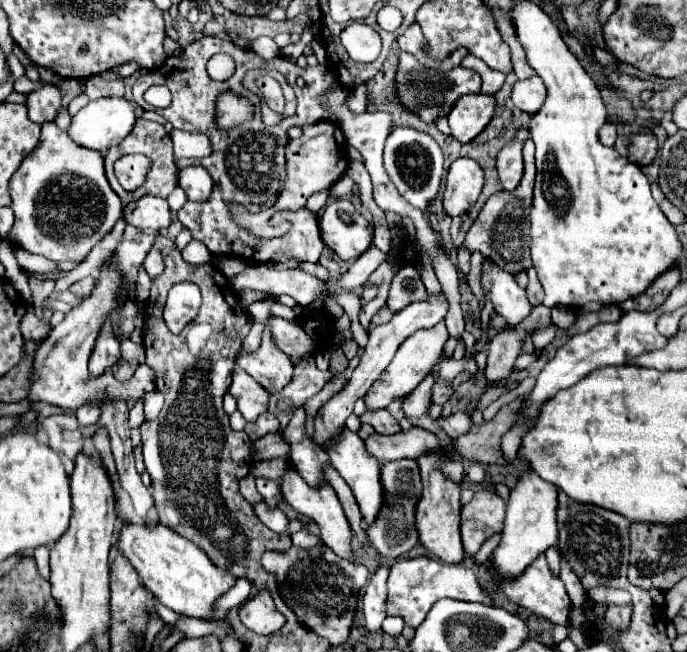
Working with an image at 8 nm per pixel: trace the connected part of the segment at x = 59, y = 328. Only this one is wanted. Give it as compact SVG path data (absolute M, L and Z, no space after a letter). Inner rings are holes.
M101 269L101 277L95 283L93 293L67 317L53 327L51 335L43 341L37 349L33 367L31 367L31 387L29 399L45 401L63 409L75 411L81 405L97 405L101 397L141 397L147 391L153 391L153 371L147 365L139 365L131 381L119 382L115 379L111 369L103 375L93 377L89 373L87 359L93 351L93 343L97 339L97 331L101 329L101 319L109 317L109 311L115 307L117 301L117 275L113 271Z

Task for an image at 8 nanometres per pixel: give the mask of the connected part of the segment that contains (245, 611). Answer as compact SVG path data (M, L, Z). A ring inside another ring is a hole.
M267 587L259 589L255 597L247 599L239 607L241 623L257 635L273 635L285 625L285 615L275 607L275 601Z

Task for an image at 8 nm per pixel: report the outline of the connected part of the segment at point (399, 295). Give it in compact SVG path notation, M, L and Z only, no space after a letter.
M401 265L391 281L387 307L393 313L397 313L399 309L407 307L409 303L413 303L417 299L425 299L425 295L427 295L427 291L421 283L421 277L417 275L417 267L415 265Z

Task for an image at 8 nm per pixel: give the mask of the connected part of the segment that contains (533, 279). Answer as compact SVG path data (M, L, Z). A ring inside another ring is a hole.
M531 267L527 273L529 273L527 297L529 297L531 305L537 305L537 303L541 303L541 301L543 301L543 285L541 285L541 283L539 283L539 279L537 279L537 271L535 271L535 267Z

